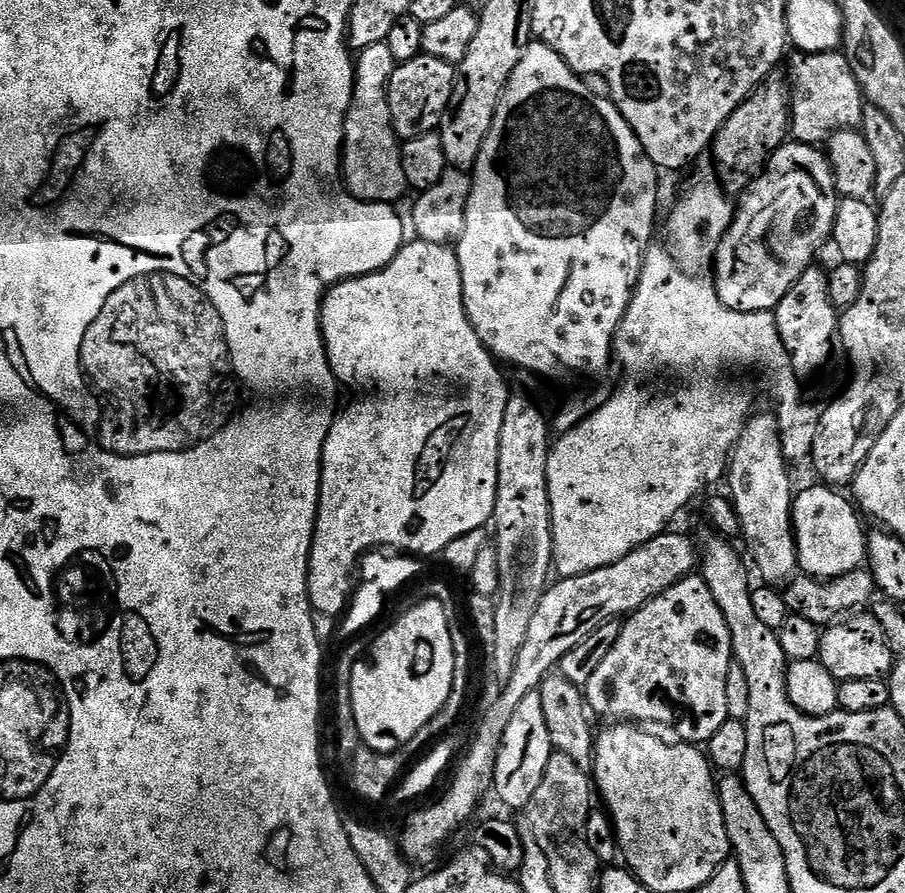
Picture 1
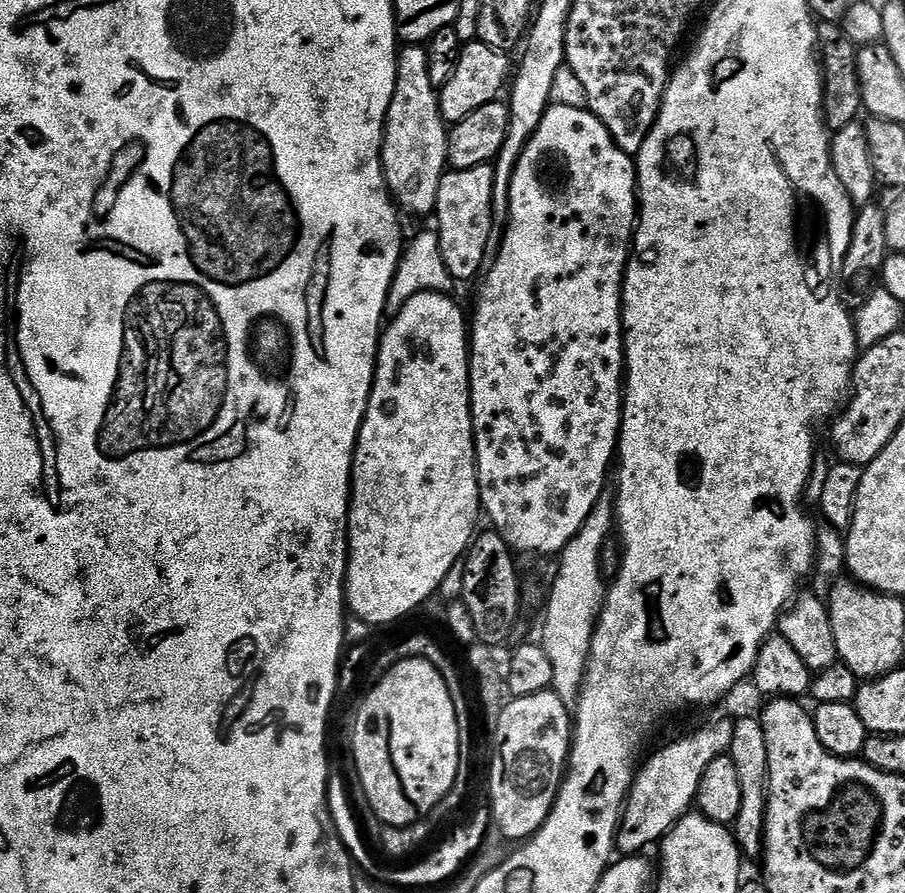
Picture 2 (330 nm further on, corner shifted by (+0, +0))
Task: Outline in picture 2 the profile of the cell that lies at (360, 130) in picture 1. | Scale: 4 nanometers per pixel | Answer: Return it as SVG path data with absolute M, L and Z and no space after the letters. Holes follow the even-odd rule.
M419 44L401 47L396 57L394 98L384 123L384 148L380 152L380 161L384 163L388 187L405 213L428 217L435 213L438 186L448 168L449 131L440 112L440 93L434 82L430 82L427 47Z

